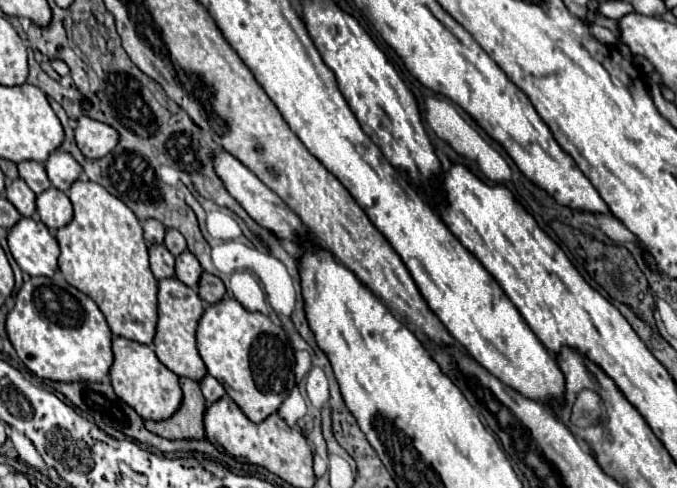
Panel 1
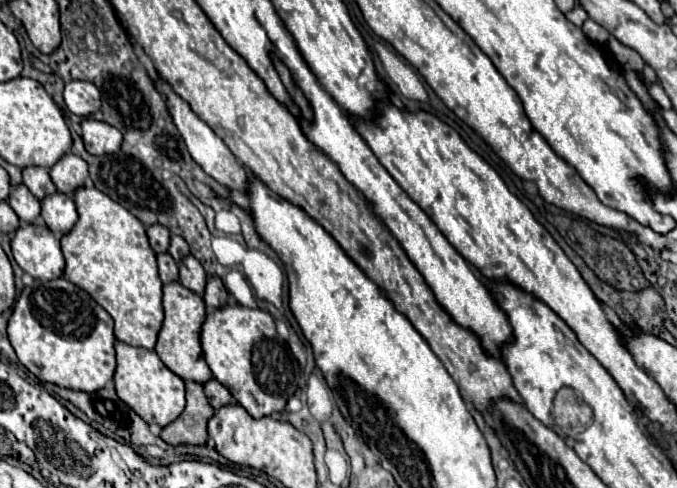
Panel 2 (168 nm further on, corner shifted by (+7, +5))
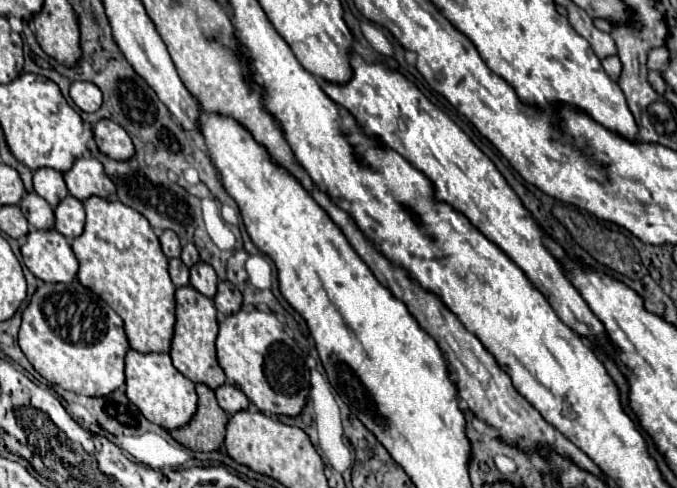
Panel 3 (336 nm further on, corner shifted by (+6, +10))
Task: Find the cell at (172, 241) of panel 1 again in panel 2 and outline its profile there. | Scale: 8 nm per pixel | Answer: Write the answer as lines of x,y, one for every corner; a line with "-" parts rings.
176,234
170,236
170,250
168,254
174,258
174,260
182,260
186,254
188,254
188,244
184,238
178,238

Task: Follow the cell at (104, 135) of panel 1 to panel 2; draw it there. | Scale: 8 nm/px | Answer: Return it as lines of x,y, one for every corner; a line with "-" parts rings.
84,118
80,126
82,126
82,142
90,154
102,156
118,152
122,144
122,134
114,126
92,118

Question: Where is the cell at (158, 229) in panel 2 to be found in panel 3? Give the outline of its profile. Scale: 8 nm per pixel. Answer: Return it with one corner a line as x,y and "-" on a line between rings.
163,231
163,235
161,235
159,241
161,241
161,247
163,247
163,253
165,253
169,259
181,255
179,237
177,237
173,231

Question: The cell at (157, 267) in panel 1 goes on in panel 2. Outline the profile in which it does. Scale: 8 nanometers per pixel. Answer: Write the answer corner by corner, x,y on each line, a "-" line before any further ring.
168,252
166,254
158,254
156,260
158,260
158,274
160,274
162,284
178,280
178,264
174,262
174,258

